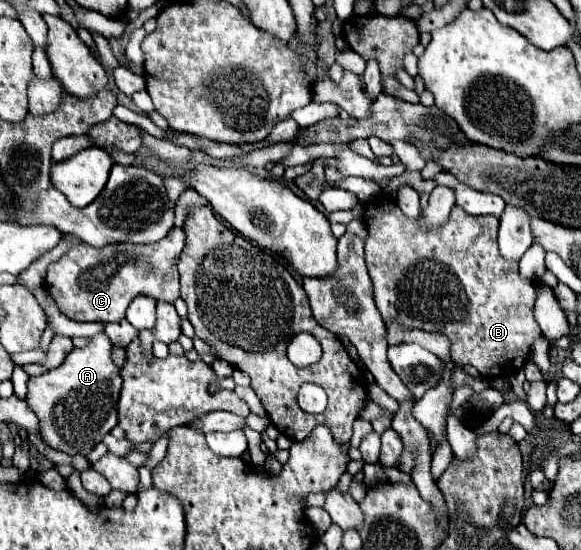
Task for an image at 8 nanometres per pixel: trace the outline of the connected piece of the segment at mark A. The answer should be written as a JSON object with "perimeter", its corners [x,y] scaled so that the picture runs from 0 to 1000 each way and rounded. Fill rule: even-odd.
{"perimeter":[[[172,604],[155,618],[155,625],[148,633],[127,633],[114,647],[107,665],[48,691],[45,735],[65,756],[69,789],[86,815],[114,822],[120,829],[131,829],[131,825],[148,829],[200,775],[200,767],[203,767],[200,735],[203,735],[203,720],[207,720],[210,687],[207,687],[207,669],[196,665],[193,651],[189,651],[189,640],[193,640],[193,622],[186,618],[186,611],[179,604]]]}

